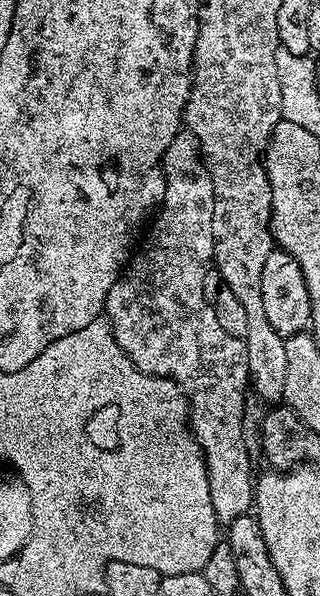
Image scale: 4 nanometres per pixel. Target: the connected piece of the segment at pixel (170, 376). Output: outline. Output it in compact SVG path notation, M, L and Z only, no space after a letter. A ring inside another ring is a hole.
M187 130L179 132L174 138L174 142L170 142L170 146L166 146L166 154L162 158L160 165L164 168L164 199L155 213L154 219L151 221L151 224L153 223L152 229L150 229L151 224L147 229L147 232L149 231L148 237L146 237L146 232L143 239L139 241L138 247L133 251L132 258L128 261L124 271L121 272L120 277L114 282L114 286L108 295L108 300L104 304L104 312L106 313L107 320L110 322L112 333L118 342L118 346L122 346L122 350L130 358L130 362L134 362L134 366L138 366L138 370L142 370L147 376L164 376L168 380L173 380L184 391L184 397L188 400L192 434L196 437L196 441L202 450L204 461L206 462L206 474L210 482L210 502L214 502L214 514L217 521L221 525L227 526L232 524L239 516L249 515L250 509L254 504L254 471L252 472L254 461L246 454L246 442L242 442L244 398L250 392L246 346L243 340L234 338L234 334L226 334L226 330L222 330L218 318L214 318L214 310L212 309L209 293L204 293L204 283L208 280L208 268L210 272L214 264L214 242L216 241L212 233L214 182L210 178L210 170L206 170L206 166L204 165L198 138L194 138L192 133Z

